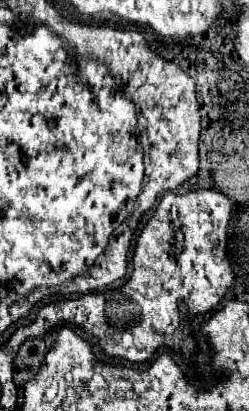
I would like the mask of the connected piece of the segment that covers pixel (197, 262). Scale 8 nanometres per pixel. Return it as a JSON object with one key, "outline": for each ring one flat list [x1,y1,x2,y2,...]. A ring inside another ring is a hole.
{"outline":[[207,189,191,191,185,195,167,193,157,211,153,211,145,231,137,239,135,255,131,261,133,271,127,283,115,289,107,289,105,293,89,293,77,299,41,305,37,319,31,325,17,329,17,349,27,337,39,337,53,327,69,325,81,327,95,335,99,339,99,347,107,355,117,355,133,363,151,359,159,347,171,347,173,351,183,351,189,355,195,349,189,319,197,313,215,309,227,289,233,285,233,269,225,255,229,217,231,201,219,191],[171,207,177,207,183,231,183,243,177,257,169,255,169,247,173,243,173,227,169,221]]}

